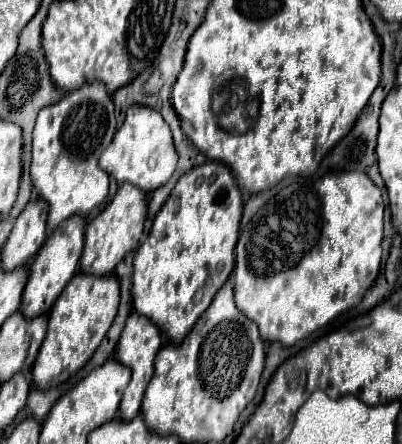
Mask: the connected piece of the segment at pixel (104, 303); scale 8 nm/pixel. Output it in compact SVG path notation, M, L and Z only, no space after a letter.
M84 272L74 274L66 290L54 302L48 316L48 332L42 342L40 354L32 368L32 382L40 390L62 384L70 374L82 368L94 350L100 346L106 336L116 310L120 304L120 282L114 274L108 276L90 276Z

